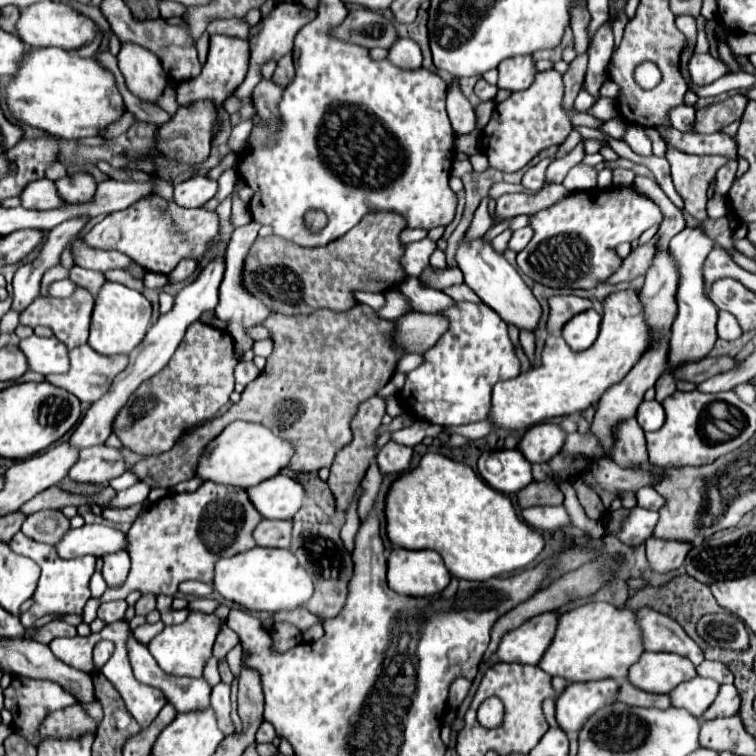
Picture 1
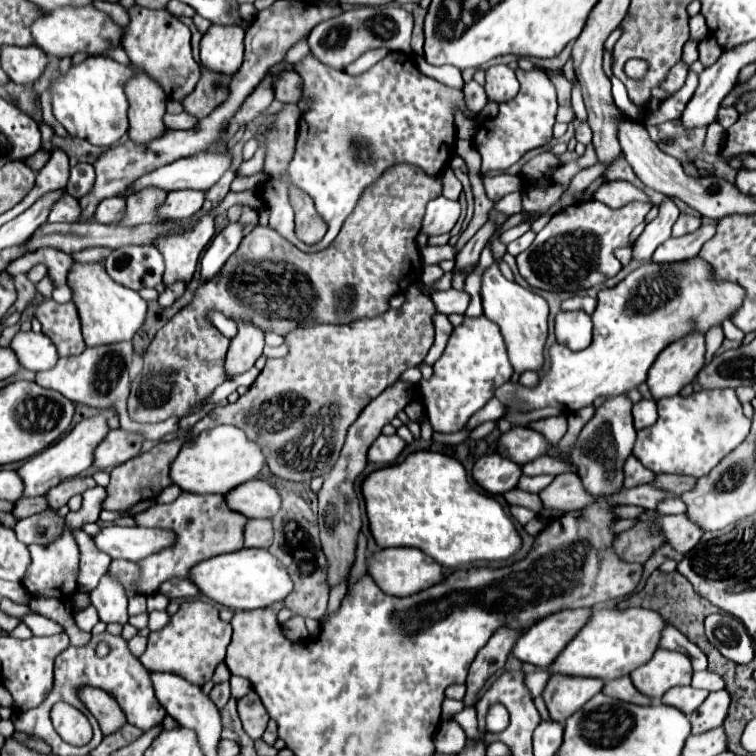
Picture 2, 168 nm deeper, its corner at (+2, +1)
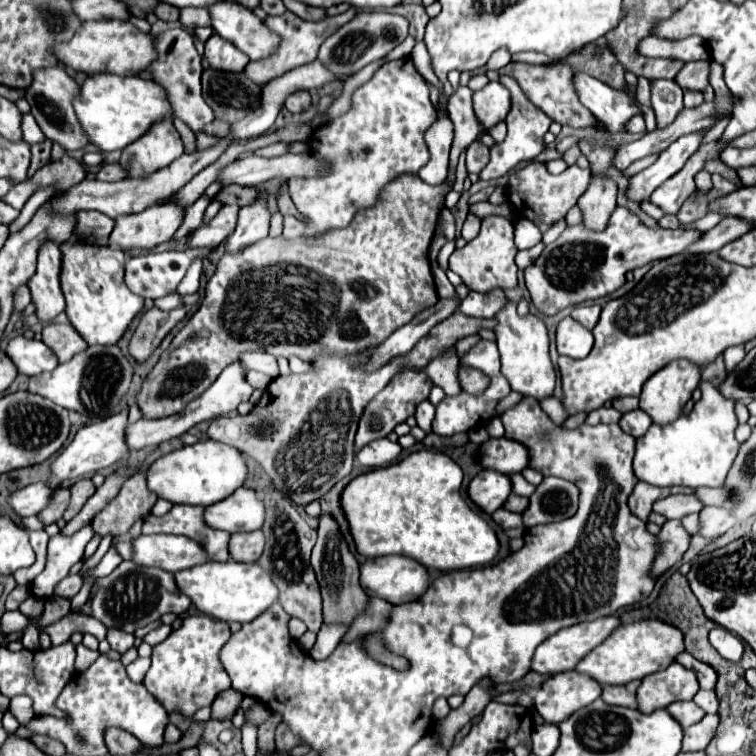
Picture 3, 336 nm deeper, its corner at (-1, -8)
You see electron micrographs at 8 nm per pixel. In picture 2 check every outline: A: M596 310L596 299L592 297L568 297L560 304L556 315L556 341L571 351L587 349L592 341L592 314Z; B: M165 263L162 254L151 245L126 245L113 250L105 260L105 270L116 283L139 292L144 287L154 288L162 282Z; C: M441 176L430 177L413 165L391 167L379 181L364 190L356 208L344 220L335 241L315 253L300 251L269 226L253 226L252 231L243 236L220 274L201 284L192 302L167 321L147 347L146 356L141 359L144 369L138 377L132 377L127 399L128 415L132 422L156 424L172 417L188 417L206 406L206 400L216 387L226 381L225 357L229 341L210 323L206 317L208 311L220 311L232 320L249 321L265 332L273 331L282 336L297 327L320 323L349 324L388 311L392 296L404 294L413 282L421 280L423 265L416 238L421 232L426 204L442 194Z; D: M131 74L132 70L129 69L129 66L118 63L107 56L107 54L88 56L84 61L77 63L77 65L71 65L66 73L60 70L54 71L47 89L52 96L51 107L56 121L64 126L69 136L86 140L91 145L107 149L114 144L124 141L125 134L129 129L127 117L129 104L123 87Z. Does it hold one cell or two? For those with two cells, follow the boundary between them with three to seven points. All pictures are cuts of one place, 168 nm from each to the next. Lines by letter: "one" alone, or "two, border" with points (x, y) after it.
A: two, border (560, 310), (580, 309), (591, 314)
B: one
C: one
D: one

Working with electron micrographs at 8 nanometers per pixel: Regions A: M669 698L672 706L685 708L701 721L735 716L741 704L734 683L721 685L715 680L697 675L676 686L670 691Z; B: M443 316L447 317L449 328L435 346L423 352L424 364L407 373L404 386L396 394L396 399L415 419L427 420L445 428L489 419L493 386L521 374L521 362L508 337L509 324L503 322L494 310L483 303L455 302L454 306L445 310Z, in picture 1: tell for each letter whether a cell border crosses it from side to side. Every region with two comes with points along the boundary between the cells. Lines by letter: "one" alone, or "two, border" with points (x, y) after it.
A: two, border (721, 685), (710, 705), (701, 715), (701, 718)
B: one

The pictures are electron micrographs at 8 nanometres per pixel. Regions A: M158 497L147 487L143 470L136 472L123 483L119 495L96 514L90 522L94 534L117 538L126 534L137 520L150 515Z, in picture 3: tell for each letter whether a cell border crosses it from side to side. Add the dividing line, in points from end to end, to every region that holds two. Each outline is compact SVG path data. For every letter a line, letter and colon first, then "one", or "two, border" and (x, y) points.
A: one

